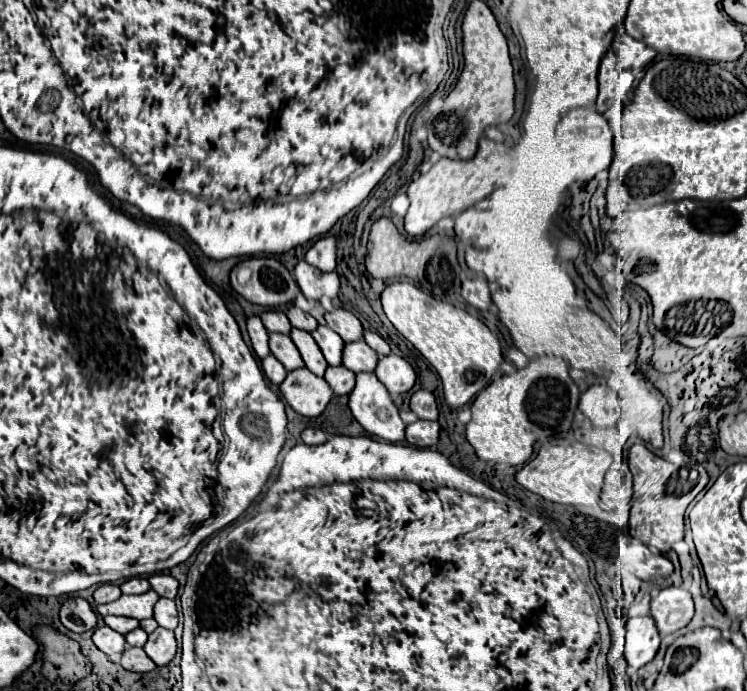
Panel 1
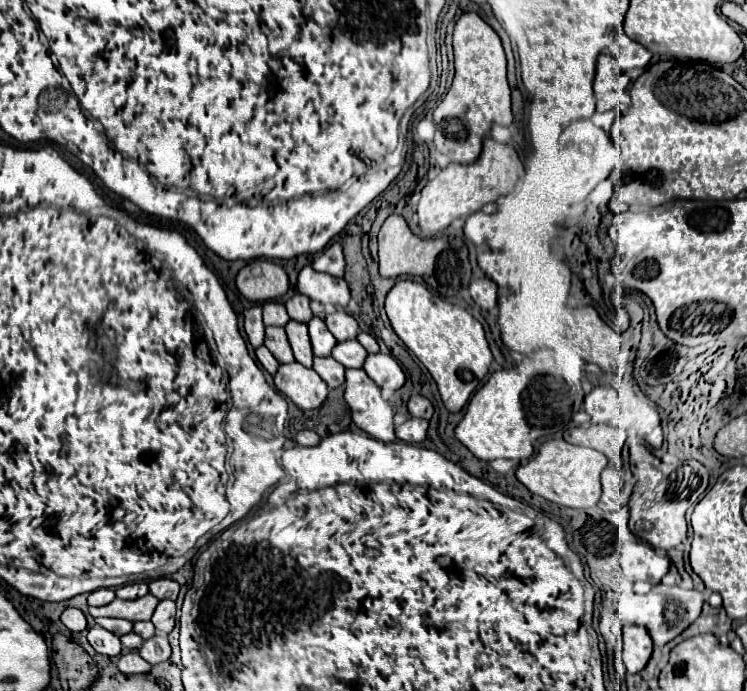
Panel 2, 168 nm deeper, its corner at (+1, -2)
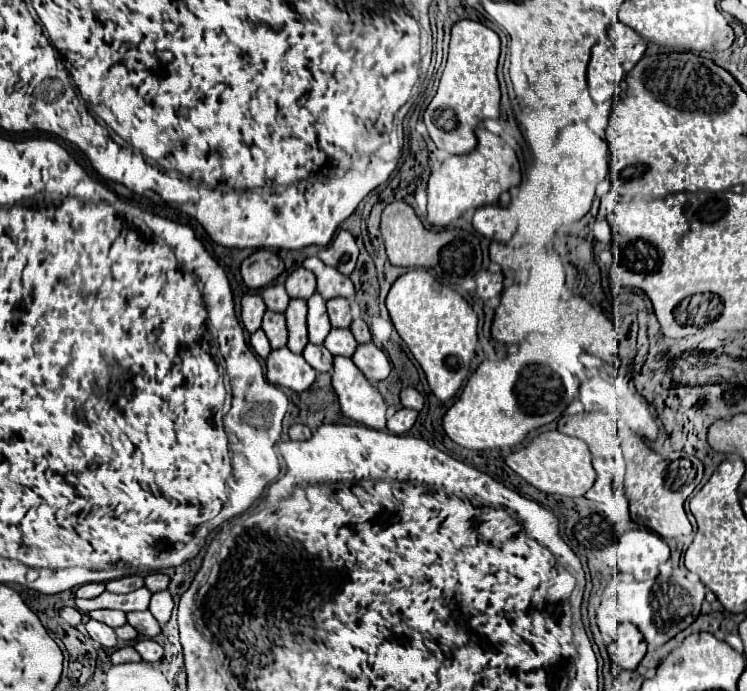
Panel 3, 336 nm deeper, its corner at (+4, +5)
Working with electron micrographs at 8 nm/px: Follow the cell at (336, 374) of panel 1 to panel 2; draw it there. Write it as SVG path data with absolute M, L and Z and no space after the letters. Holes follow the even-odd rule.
M331 356L329 358L315 358L313 370L327 382L329 388L339 388L345 384L345 368L337 360L333 360Z

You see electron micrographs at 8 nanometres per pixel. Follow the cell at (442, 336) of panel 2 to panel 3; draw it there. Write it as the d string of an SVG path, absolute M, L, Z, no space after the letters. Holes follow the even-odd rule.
M408 269L400 275L386 297L386 307L398 335L424 369L432 393L440 401L452 399L470 371L478 343L474 309L460 293L439 283L426 269Z

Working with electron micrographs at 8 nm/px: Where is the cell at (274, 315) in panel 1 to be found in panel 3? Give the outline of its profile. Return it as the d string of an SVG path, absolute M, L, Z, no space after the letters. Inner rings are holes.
M268 285L262 289L262 299L266 303L266 307L270 311L276 311L276 313L284 313L286 307L288 307L288 293L284 289L284 285Z

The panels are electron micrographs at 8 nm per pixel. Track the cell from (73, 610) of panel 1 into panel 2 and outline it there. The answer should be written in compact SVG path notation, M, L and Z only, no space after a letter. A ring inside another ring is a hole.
M67 608L61 614L61 622L71 630L71 632L83 632L87 628L87 620L85 614L79 608Z

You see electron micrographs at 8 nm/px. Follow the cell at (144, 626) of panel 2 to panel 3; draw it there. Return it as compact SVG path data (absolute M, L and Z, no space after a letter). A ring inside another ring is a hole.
M130 611L126 613L128 623L138 631L140 637L156 637L160 633L160 623L154 619L154 615L150 611Z

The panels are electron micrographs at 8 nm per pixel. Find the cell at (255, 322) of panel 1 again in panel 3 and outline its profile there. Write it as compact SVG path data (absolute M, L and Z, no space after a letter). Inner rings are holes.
M248 293L242 297L242 323L250 333L260 329L264 311L266 311L266 305L258 293Z

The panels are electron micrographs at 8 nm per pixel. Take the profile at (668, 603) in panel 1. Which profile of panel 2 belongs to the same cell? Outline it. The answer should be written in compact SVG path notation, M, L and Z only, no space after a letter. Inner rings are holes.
M657 584L649 594L643 594L643 596L625 594L617 604L617 612L619 612L623 622L645 626L649 630L655 646L663 646L669 640L673 640L675 636L679 636L691 622L695 622L695 618L701 614L701 606L703 606L703 594L701 592L683 590L679 586Z

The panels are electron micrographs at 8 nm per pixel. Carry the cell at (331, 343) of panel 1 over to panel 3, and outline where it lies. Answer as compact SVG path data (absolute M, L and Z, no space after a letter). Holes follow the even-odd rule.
M314 293L310 299L308 299L308 337L310 337L310 343L316 343L320 345L326 335L330 333L330 319L328 319L328 313L326 313L326 301L322 299L320 293Z

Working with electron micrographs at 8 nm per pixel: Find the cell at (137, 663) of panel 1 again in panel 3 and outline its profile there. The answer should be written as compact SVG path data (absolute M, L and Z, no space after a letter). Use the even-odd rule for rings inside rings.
M126 645L126 647L120 647L116 649L112 655L110 655L112 663L132 663L132 661L142 661L140 655L136 653L136 649L132 645Z

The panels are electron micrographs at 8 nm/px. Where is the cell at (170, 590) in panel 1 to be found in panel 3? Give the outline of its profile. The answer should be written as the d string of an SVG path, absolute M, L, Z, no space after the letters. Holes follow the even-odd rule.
M150 573L144 577L144 587L148 587L152 593L168 589L168 583L170 583L170 577L164 573Z

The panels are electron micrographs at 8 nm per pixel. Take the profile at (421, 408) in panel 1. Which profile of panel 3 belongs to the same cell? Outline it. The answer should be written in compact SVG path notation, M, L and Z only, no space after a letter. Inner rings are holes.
M406 387L400 391L400 401L404 407L408 409L414 409L414 411L420 411L424 407L424 399L422 395L414 389L414 387Z

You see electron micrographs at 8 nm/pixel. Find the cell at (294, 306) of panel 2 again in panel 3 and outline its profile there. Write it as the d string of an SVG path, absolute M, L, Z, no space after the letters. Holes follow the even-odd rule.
M298 267L296 271L292 271L286 279L286 291L292 299L300 297L300 299L308 299L314 291L316 291L316 277L314 273L310 273L304 267Z

